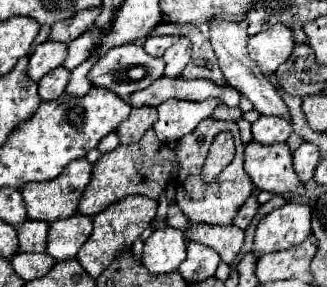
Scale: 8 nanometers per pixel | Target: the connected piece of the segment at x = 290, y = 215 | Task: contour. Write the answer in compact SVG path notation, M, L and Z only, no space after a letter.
M284 204L266 214L256 228L254 254L286 250L304 242L310 236L310 206L308 204Z

